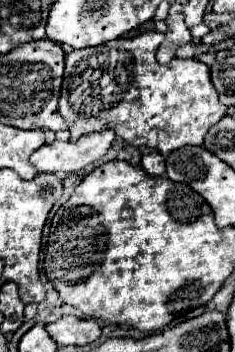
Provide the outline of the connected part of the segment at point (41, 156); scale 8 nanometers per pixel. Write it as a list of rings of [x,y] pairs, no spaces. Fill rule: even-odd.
[[[103,130],[103,132],[81,136],[79,142],[55,140],[53,144],[41,146],[39,150],[35,150],[29,162],[39,172],[77,172],[97,162],[101,156],[105,156],[113,140],[115,140],[113,130]]]

